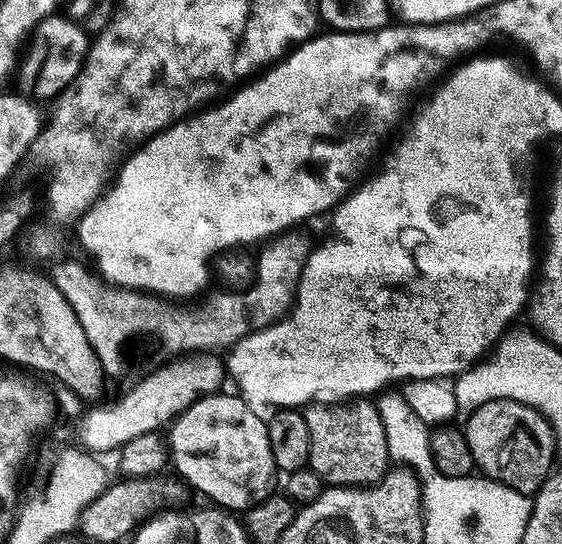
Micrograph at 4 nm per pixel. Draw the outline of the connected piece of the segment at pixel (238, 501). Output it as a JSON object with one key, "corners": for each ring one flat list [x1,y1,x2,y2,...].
{"corners":[[216,392,205,398,198,398,188,410,183,411,170,423,169,458,173,466,175,462,174,473,181,476,188,487,200,490,205,497,212,498,219,506,224,506,219,507,224,511,246,512,257,503,265,501,268,494,272,493,271,481,277,477,277,471,273,452,269,448,266,421,262,417,259,419,242,397,234,393,223,393]]}

